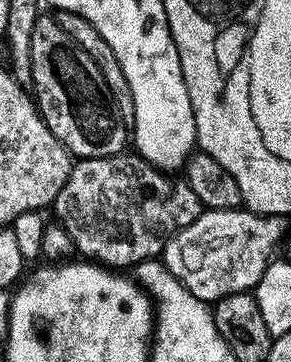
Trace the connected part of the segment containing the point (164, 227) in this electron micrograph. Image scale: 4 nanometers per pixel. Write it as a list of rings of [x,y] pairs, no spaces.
[[[128,150],[116,156],[77,159],[66,178],[66,186],[58,190],[54,205],[55,223],[65,228],[75,251],[80,256],[84,255],[81,257],[85,261],[95,262],[109,270],[135,269],[138,262],[157,259],[163,253],[166,242],[170,242],[174,234],[186,230],[186,226],[200,216],[202,207],[198,195],[184,178],[176,179]]]

